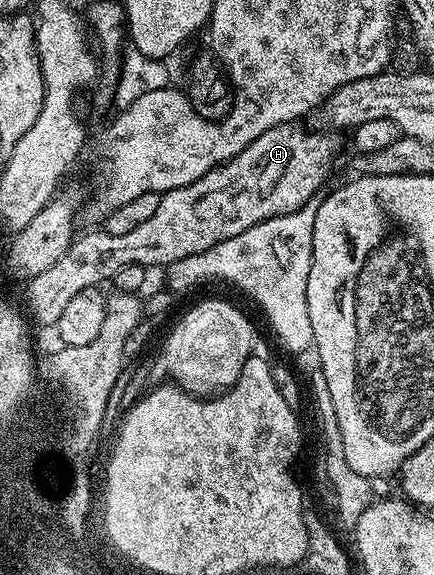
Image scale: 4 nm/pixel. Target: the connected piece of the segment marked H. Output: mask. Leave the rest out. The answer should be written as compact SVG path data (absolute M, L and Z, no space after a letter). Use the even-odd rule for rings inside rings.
M289 124L275 126L262 132L262 136L258 136L258 140L242 148L238 156L234 156L228 162L223 162L220 166L215 166L213 170L206 172L206 176L185 186L167 190L160 195L160 203L158 209L154 211L154 216L150 216L150 220L144 221L139 228L134 228L130 232L122 232L122 236L114 236L103 228L88 230L85 234L77 233L72 243L68 245L68 250L62 256L62 260L58 260L58 264L50 264L46 272L38 272L38 276L34 276L27 283L26 310L31 321L37 327L38 325L55 327L60 321L62 312L66 312L66 304L70 304L70 300L78 292L99 287L101 285L99 282L107 283L118 272L118 268L123 268L125 264L138 264L145 268L173 266L178 260L186 260L186 256L206 252L214 248L214 244L222 244L222 240L230 240L246 232L246 228L254 228L254 224L264 222L274 216L289 214L297 210L299 206L313 201L325 189L323 188L324 181L327 180L328 173L331 172L332 165L335 164L336 157L340 154L341 138L339 133L315 129L303 130L300 124Z

